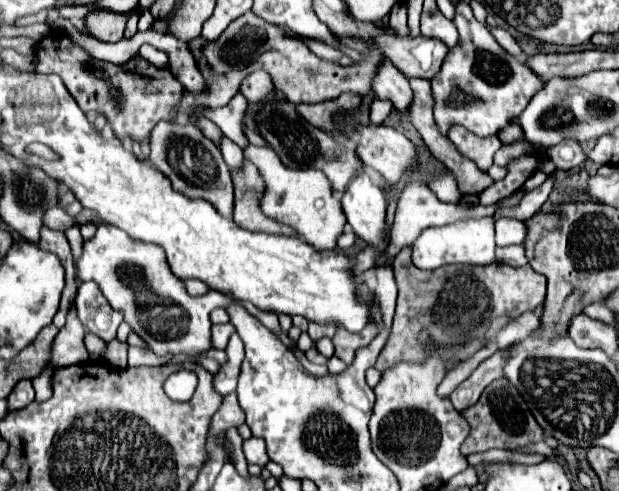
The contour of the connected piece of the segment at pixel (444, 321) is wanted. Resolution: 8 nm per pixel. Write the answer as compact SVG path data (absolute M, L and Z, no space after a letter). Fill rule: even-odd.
M406 246L398 252L392 266L398 284L398 306L388 344L376 362L378 372L386 372L398 362L424 362L440 348L454 348L472 340L490 340L510 320L528 312L528 306L538 306L546 298L546 278L534 272L530 264L520 268L500 262L486 266L448 264L436 270L420 270L414 268L410 246ZM420 332L428 334L428 344L418 340Z

